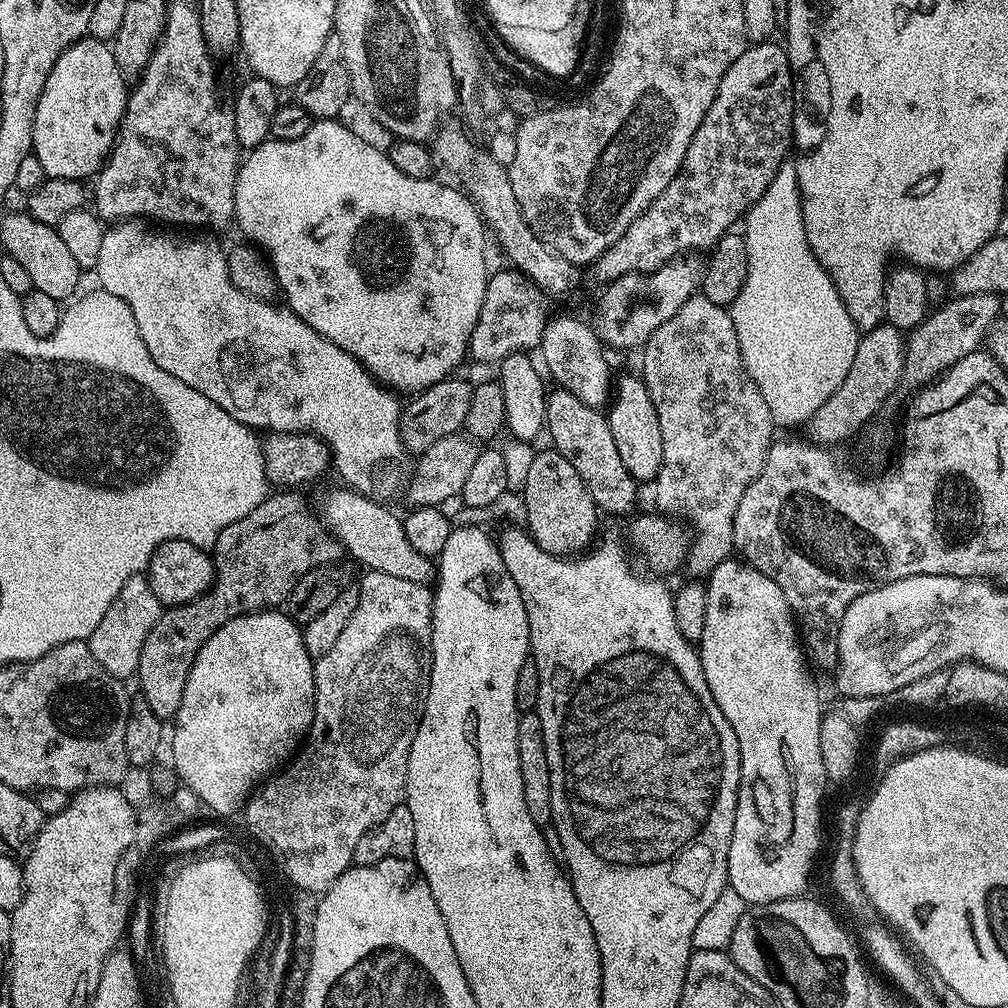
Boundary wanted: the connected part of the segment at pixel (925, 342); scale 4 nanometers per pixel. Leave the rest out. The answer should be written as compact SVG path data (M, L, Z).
M990 294L953 295L949 304L929 311L918 327L911 329L906 338L904 350L904 370L907 383L927 386L943 376L944 371L954 362L966 358L966 354L977 351L985 343L995 323L1000 319L1000 296Z

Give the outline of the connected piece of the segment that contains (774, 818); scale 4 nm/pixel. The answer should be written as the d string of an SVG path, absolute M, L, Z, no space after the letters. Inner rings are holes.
M729 558L706 578L708 597L706 598L706 630L702 630L702 638L698 642L698 651L702 670L706 674L706 686L710 686L710 694L714 694L714 702L718 702L718 710L730 722L736 735L740 751L740 789L734 814L734 834L730 838L728 851L728 883L744 899L745 905L769 904L779 900L791 900L799 897L800 892L808 884L808 875L812 872L812 863L820 852L820 799L824 796L824 784L829 783L828 775L822 766L822 746L818 746L818 730L820 729L820 692L816 689L816 680L812 677L813 669L806 659L798 625L793 617L790 606L786 602L786 594L778 590L778 582L766 578L753 564L740 558Z

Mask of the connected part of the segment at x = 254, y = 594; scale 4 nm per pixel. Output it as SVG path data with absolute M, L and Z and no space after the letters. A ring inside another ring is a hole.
M276 490L264 499L246 518L238 518L238 522L230 522L222 534L218 534L216 543L210 549L212 565L216 568L216 580L212 589L194 602L183 604L177 608L164 608L158 622L150 634L146 634L146 646L142 646L142 658L138 662L136 676L140 680L139 695L147 701L154 714L162 721L171 721L178 714L178 706L182 706L182 690L186 690L186 678L190 678L190 670L194 666L194 658L198 650L226 622L251 612L276 610L287 601L290 590L302 578L302 574L310 574L323 564L335 564L345 559L344 548L335 540L332 533L324 527L323 520L308 505L308 500L300 490Z

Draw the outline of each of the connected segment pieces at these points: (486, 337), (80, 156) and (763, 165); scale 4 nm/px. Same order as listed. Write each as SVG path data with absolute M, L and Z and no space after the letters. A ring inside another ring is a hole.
M493 271L488 277L486 294L482 298L482 310L478 310L478 322L468 343L468 356L480 364L499 365L501 360L521 350L539 349L540 339L549 317L540 309L538 289L523 272Z
M85 38L74 42L54 62L50 78L46 78L46 90L38 98L38 110L34 114L34 138L32 152L42 162L42 170L48 178L70 178L81 182L95 177L104 167L105 160L112 152L116 136L120 132L120 123L128 108L129 85L126 77L118 70L114 62L111 47L103 40Z
M752 42L748 49L738 54L738 59L722 74L718 94L702 118L702 126L694 134L686 150L686 158L678 174L662 190L662 194L652 205L637 218L634 223L590 265L590 272L600 286L607 286L612 281L631 272L653 272L675 260L677 256L696 254L705 248L716 247L732 224L741 219L749 208L766 194L766 186L774 182L774 174L789 159L792 143L792 113L794 111L794 77L788 61L788 50L783 43Z

